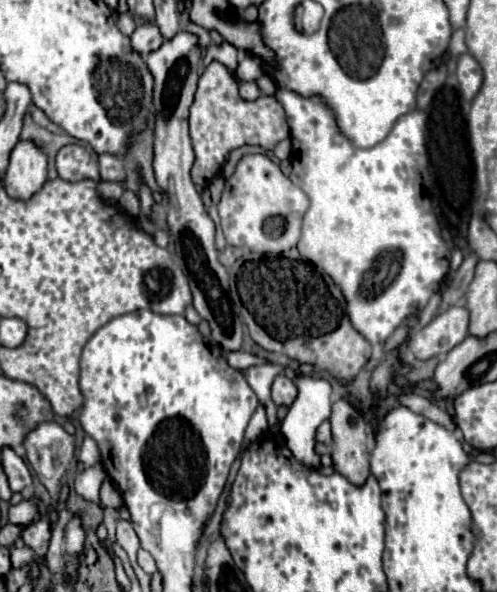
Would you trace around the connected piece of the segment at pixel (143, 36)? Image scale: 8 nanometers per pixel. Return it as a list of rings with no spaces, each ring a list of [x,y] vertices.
[[[140,22],[132,34],[132,48],[136,48],[136,52],[140,54],[148,54],[160,48],[162,42],[164,42],[164,36],[156,26],[156,22]]]

